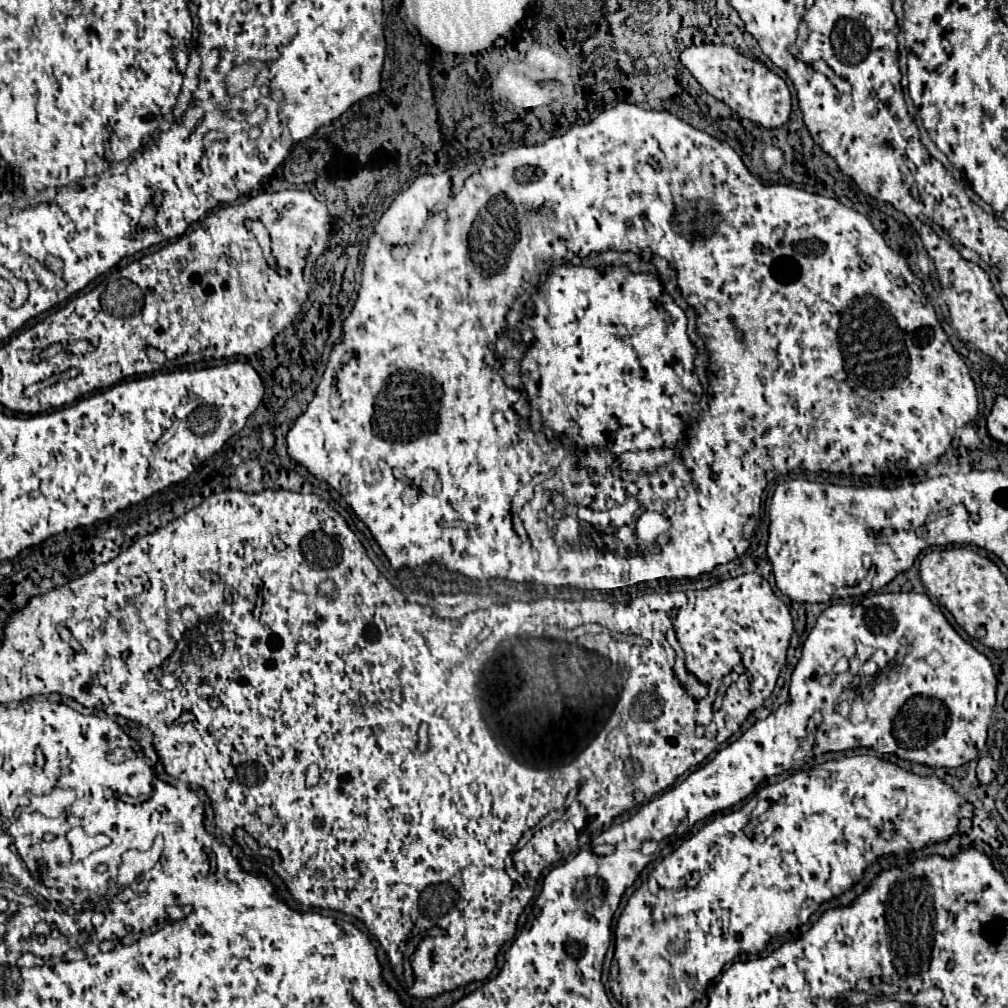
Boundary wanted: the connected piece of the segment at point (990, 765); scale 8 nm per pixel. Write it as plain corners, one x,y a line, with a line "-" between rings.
981,757
979,759
979,765
977,765
977,779
981,785
989,785
993,779
995,779
995,773
997,773
999,765
993,757

